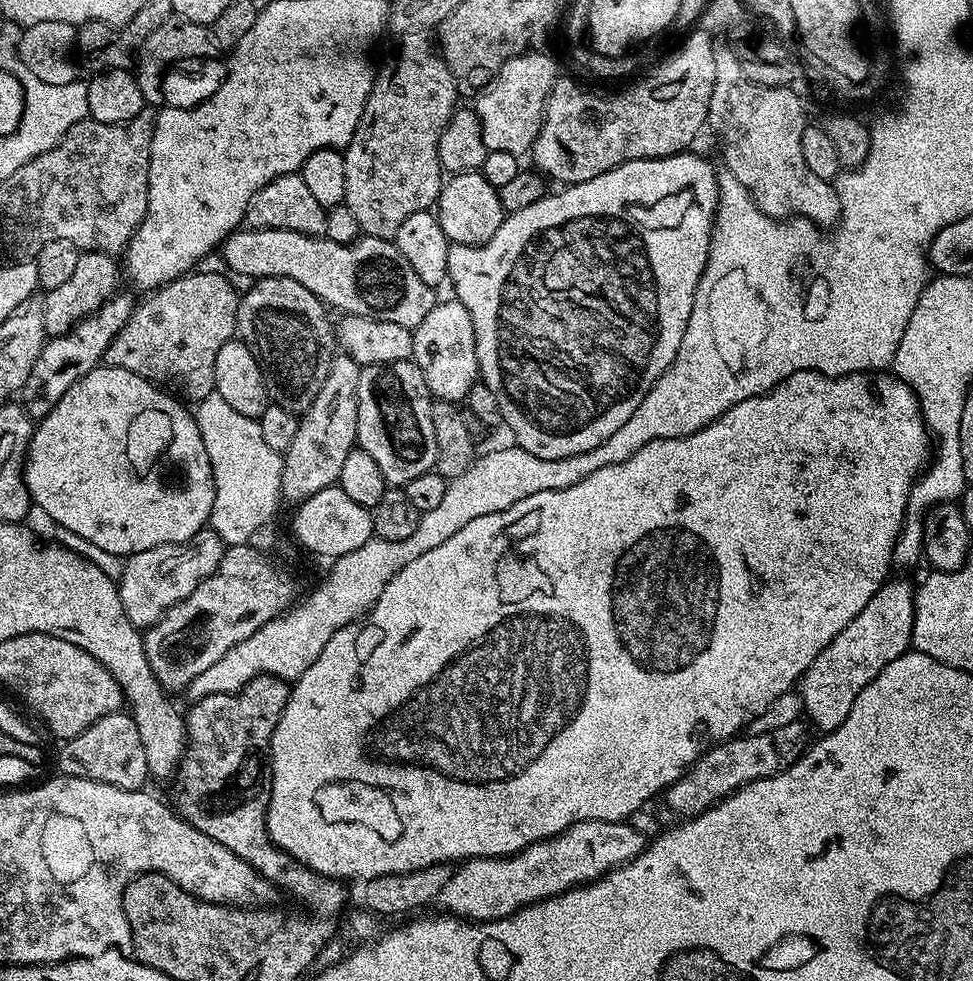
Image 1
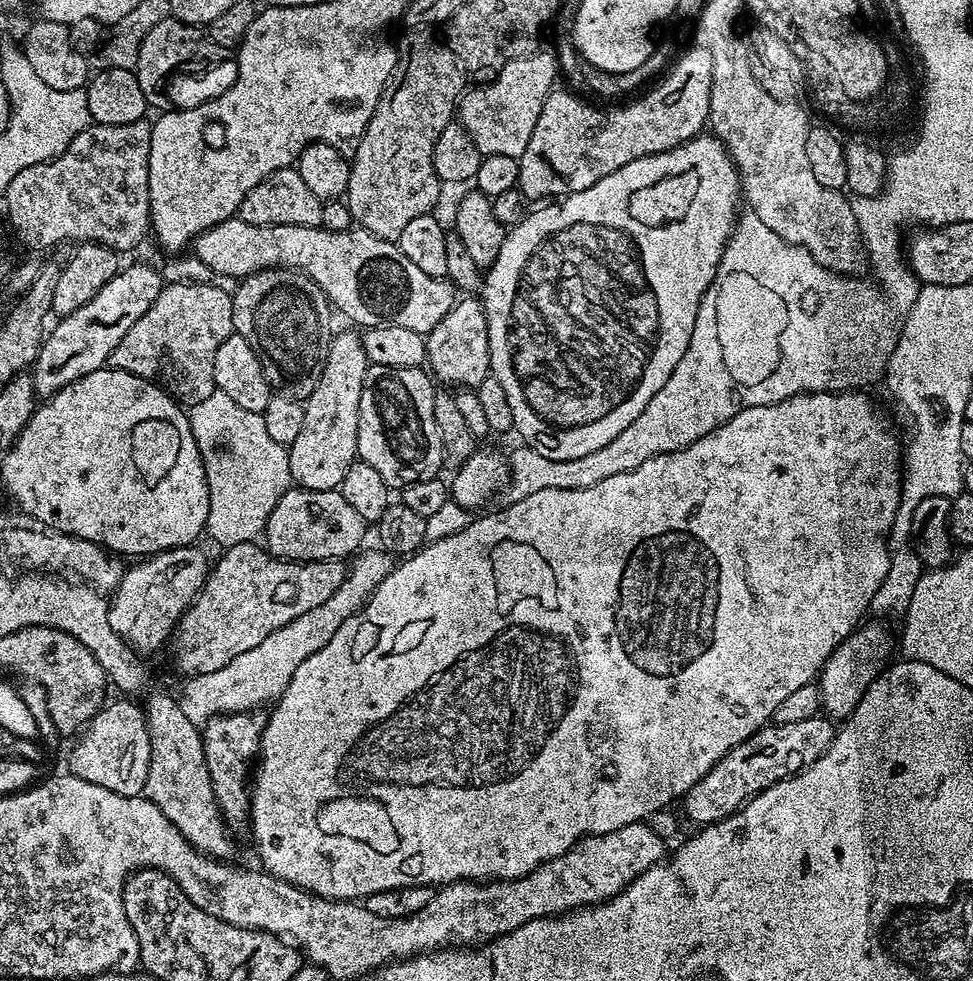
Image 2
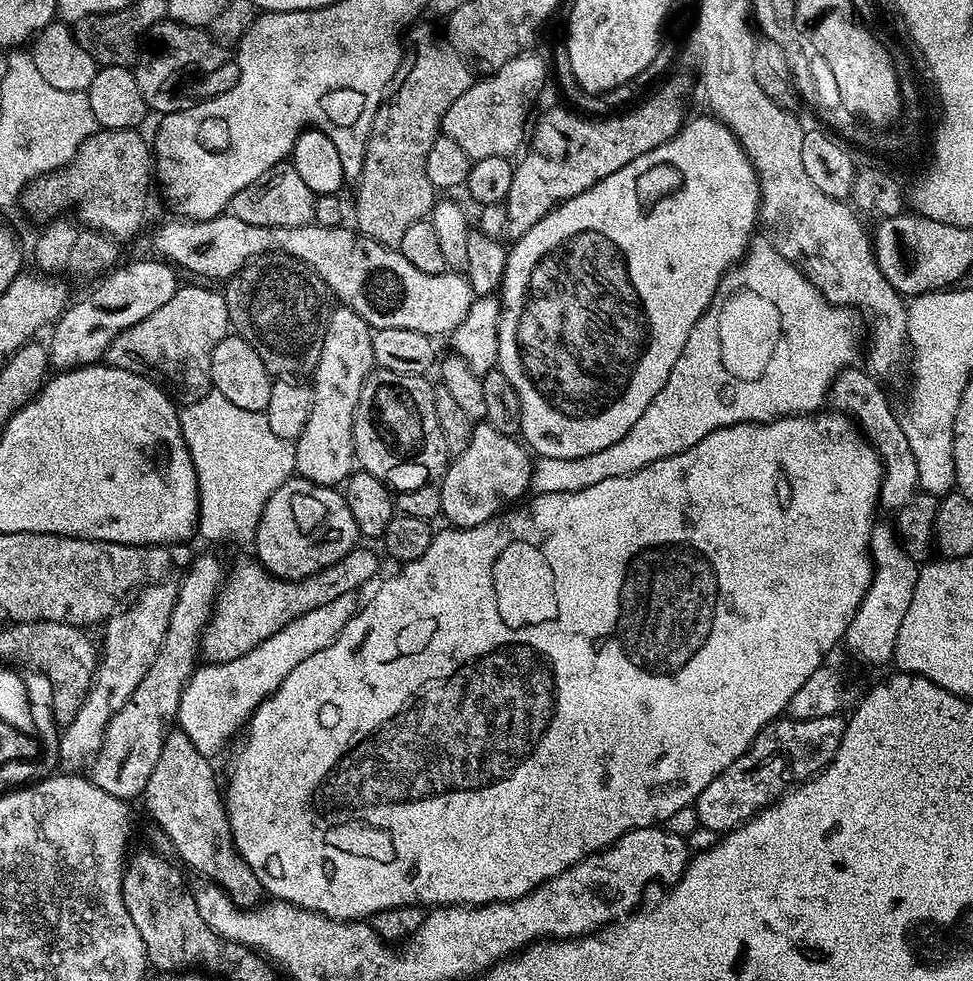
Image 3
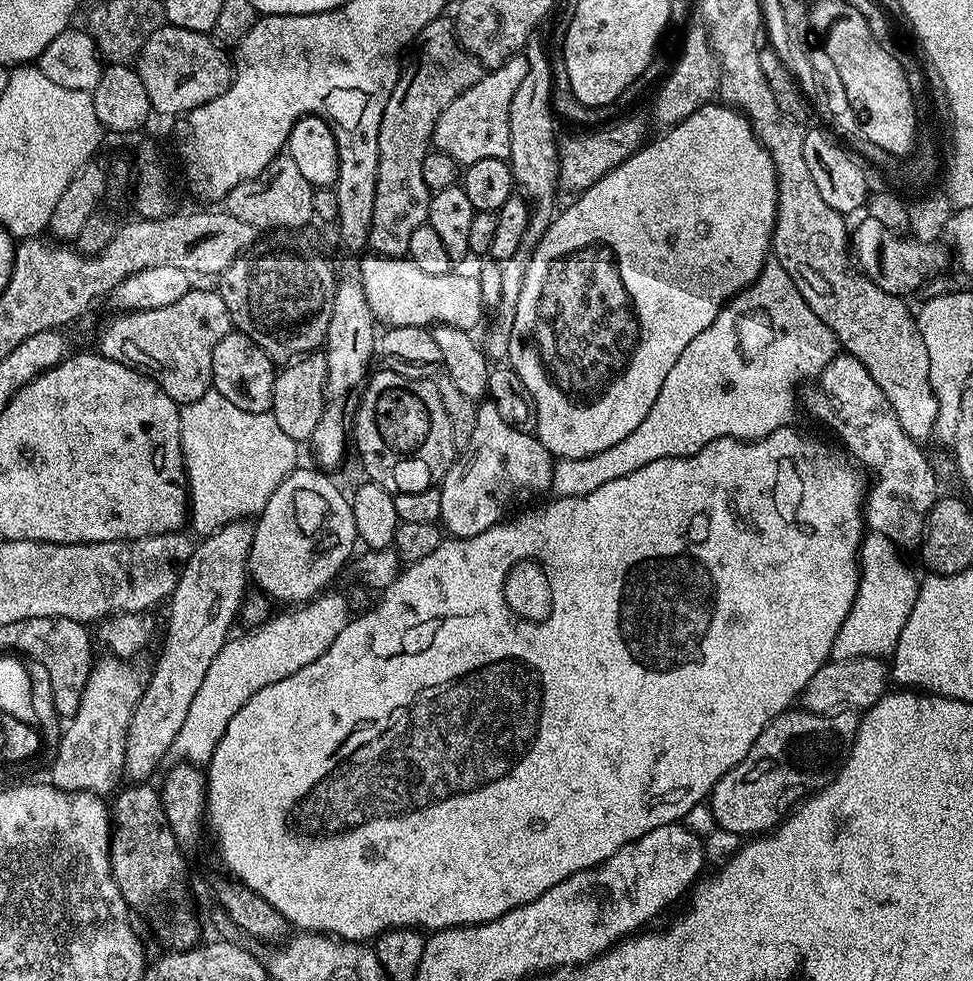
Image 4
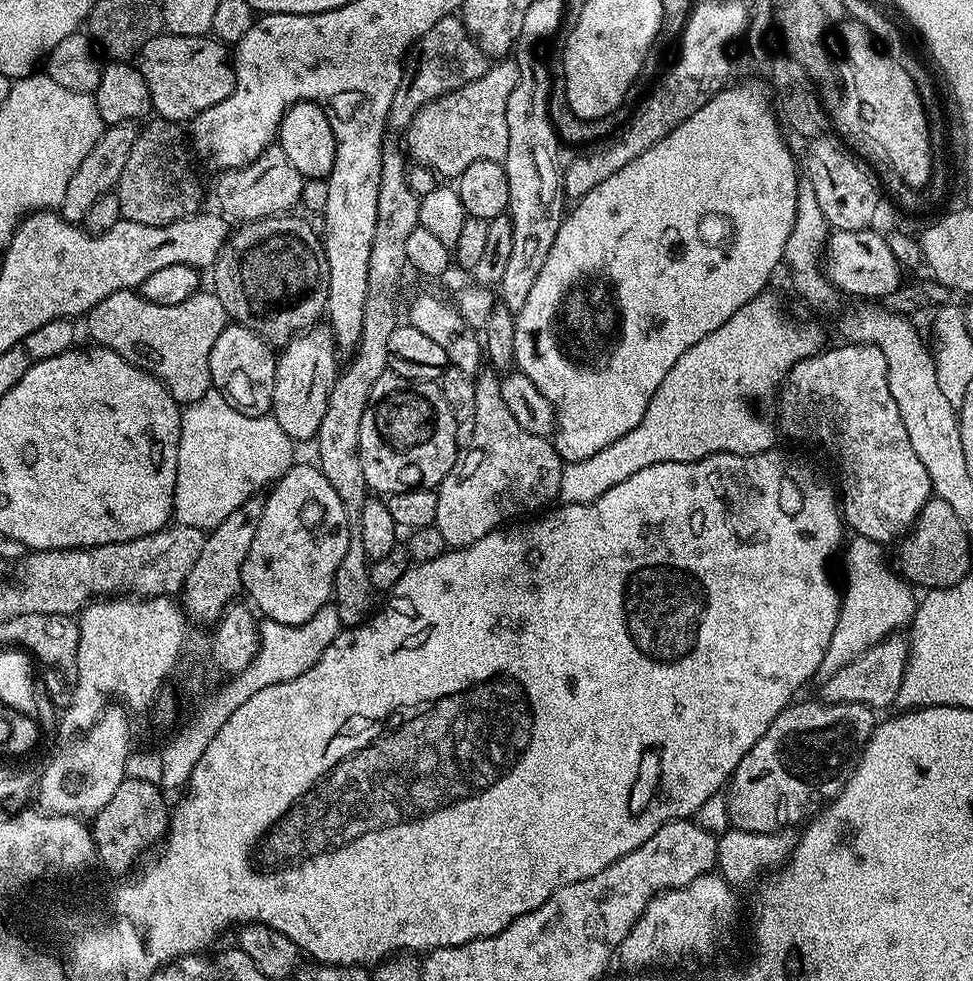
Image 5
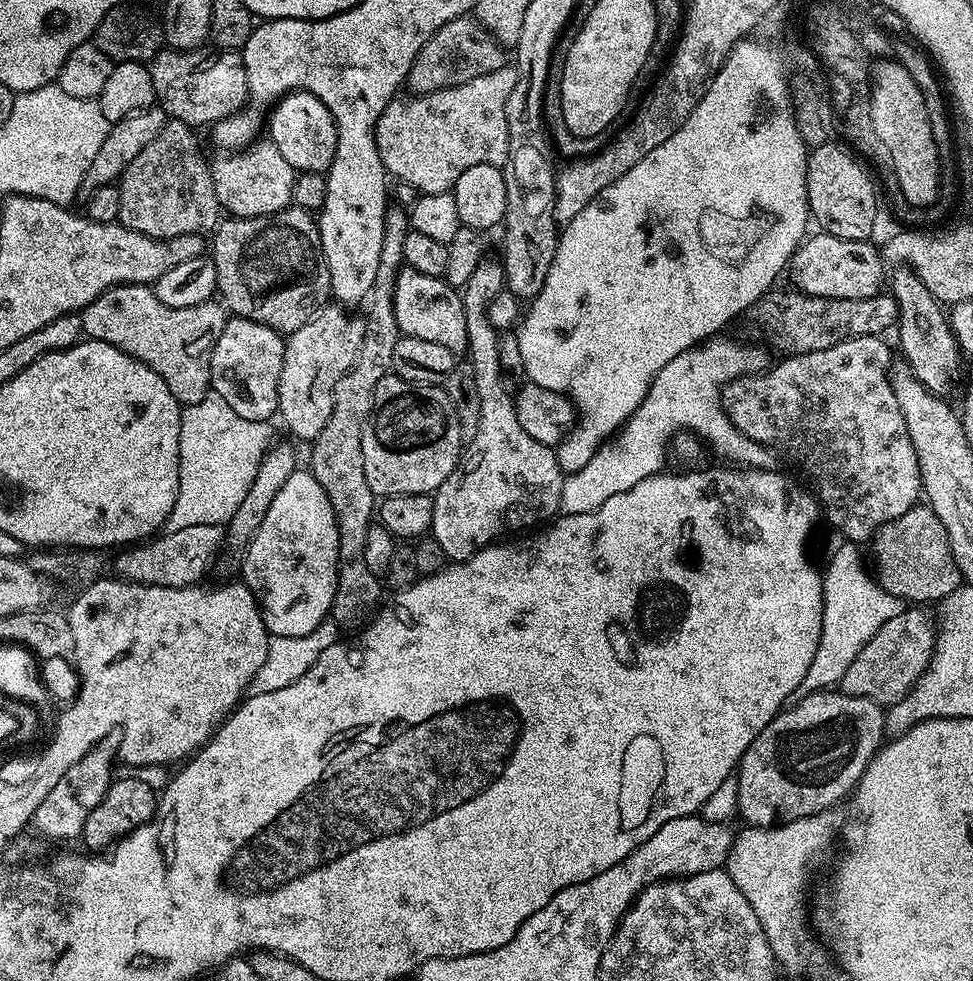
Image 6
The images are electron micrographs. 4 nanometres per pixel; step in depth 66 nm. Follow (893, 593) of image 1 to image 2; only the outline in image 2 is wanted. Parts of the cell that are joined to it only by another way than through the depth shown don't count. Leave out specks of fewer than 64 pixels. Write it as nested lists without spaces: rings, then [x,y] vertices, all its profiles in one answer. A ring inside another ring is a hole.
[[[864,622],[857,627],[855,632],[851,632],[839,646],[830,654],[830,658],[820,669],[818,677],[818,687],[820,689],[821,709],[833,721],[842,722],[858,706],[862,694],[874,682],[874,678],[885,671],[888,655],[894,652],[894,640],[888,637],[888,632],[880,624],[868,624]]]

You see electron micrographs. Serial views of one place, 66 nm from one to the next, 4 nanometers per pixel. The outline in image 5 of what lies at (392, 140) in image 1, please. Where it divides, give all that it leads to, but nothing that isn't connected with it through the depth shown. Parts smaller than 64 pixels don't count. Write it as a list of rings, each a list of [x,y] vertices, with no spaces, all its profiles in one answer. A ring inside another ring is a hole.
[[[453,14],[446,18],[438,18],[438,22],[434,22],[434,26],[430,26],[430,30],[426,30],[426,34],[422,34],[422,38],[414,45],[414,55],[407,61],[404,77],[394,94],[392,109],[388,111],[388,124],[391,127],[400,128],[400,130],[407,129],[415,116],[431,100],[438,99],[445,92],[453,92],[456,88],[466,86],[471,80],[482,78],[488,73],[489,67],[490,57],[476,45],[459,15]],[[385,151],[382,158],[382,178],[378,186],[378,222],[374,226],[374,246],[370,248],[370,278],[368,279],[368,293],[366,294],[366,310],[362,318],[364,329],[362,338],[357,345],[355,352],[351,355],[352,362],[337,375],[334,386],[330,390],[330,398],[326,406],[326,414],[322,418],[322,426],[316,431],[314,445],[316,452],[320,455],[318,467],[320,473],[334,486],[334,491],[338,493],[338,498],[342,502],[348,513],[359,513],[360,507],[365,500],[369,499],[370,489],[366,478],[362,474],[362,462],[360,461],[360,431],[362,430],[362,414],[366,414],[366,406],[370,402],[370,390],[374,390],[374,382],[382,378],[382,374],[388,371],[388,346],[390,334],[394,334],[398,323],[396,317],[396,286],[403,278],[404,272],[408,268],[406,258],[406,241],[409,235],[419,225],[418,206],[420,197],[416,196],[414,190],[408,184],[409,165],[404,165],[406,156],[403,151]]]

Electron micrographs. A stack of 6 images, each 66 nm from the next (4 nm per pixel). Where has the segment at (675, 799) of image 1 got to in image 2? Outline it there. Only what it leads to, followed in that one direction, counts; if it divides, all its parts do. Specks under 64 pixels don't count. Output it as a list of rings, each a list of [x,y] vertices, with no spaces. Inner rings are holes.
[[[817,714],[802,722],[769,723],[760,728],[746,742],[734,746],[682,798],[684,812],[696,826],[713,824],[730,813],[743,808],[748,801],[770,785],[793,776],[805,764],[814,762],[830,746],[836,736],[837,725]]]

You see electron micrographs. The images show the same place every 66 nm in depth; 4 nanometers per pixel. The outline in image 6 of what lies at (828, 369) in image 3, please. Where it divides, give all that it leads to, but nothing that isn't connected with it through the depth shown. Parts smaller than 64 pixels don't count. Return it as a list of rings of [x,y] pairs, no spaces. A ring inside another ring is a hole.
[[[717,334],[695,348],[678,354],[674,362],[666,362],[666,366],[658,370],[642,406],[634,410],[631,418],[619,429],[613,448],[601,446],[582,470],[565,475],[560,499],[560,512],[563,515],[596,512],[606,498],[614,498],[614,494],[622,494],[630,490],[630,486],[638,486],[638,482],[657,475],[665,467],[664,459],[668,452],[670,456],[670,445],[681,432],[692,432],[699,436],[711,451],[713,448],[733,465],[766,469],[773,467],[772,449],[746,438],[724,413],[724,387],[731,380],[755,373],[761,367],[758,349],[747,348],[726,337]]]

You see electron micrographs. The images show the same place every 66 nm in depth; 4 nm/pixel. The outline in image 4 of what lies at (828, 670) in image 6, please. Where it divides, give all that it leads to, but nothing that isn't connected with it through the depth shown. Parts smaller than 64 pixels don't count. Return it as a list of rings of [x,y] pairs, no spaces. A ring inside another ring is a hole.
[[[888,534],[865,535],[860,542],[858,563],[858,594],[854,598],[854,606],[850,606],[846,622],[842,622],[842,630],[838,630],[838,638],[834,638],[831,655],[834,660],[857,660],[863,656],[891,657],[902,634],[902,626],[906,626],[906,618],[910,618],[910,610],[914,610],[920,589],[918,576],[900,557],[895,542]]]

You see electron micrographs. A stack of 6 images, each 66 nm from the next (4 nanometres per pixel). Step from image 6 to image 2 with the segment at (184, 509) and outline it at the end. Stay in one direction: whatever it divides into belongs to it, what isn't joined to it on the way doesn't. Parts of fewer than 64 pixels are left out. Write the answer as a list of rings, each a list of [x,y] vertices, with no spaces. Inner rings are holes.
[[[219,390],[210,394],[210,398],[205,398],[203,402],[191,405],[188,421],[194,434],[194,442],[198,442],[198,450],[202,454],[210,494],[206,536],[220,544],[221,549],[247,540],[255,541],[267,526],[274,506],[278,506],[278,498],[282,498],[282,494],[286,494],[289,488],[293,487],[288,448],[274,442],[274,437],[266,430],[266,422],[261,413],[237,406],[229,396]]]

